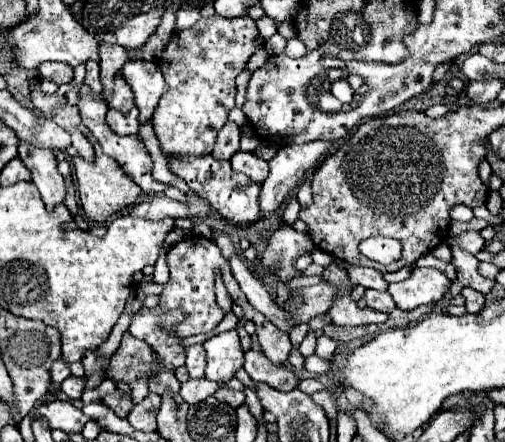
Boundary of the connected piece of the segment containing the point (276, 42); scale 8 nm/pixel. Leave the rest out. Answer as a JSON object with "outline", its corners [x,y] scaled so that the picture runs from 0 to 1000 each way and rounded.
{"outline":[[[541,77],[529,95],[525,95],[525,113],[533,118],[533,127],[545,127],[545,122],[556,122],[564,113],[564,100],[568,90],[556,81],[556,77]]]}

